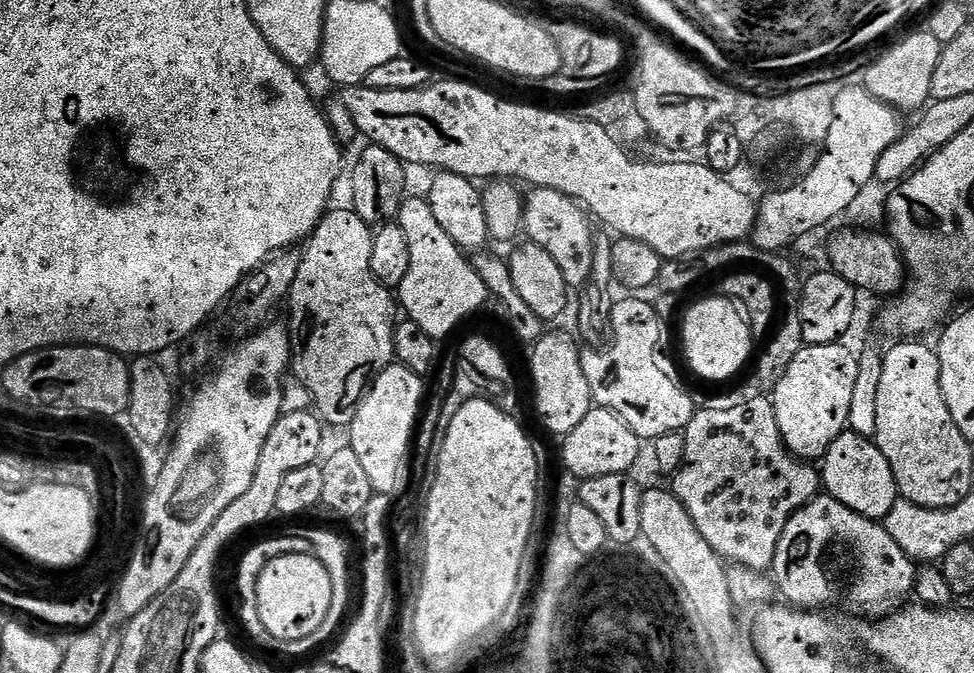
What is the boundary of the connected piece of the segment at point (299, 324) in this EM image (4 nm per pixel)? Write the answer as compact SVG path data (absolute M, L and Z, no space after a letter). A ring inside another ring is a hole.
M344 208L338 209L337 212L325 211L316 223L316 228L303 245L298 274L286 297L286 308L296 308L296 319L290 325L296 332L300 332L300 340L296 340L296 352L300 352L300 356L296 356L296 369L291 372L300 372L300 377L296 380L309 392L314 411L325 425L347 425L350 420L349 413L360 403L369 387L374 369L385 367L394 356L394 300L393 297L392 300L388 297L389 289L381 285L368 266L372 253L373 229L366 222L362 222L356 212ZM308 308L312 308L312 320L316 320L312 344L308 344Z

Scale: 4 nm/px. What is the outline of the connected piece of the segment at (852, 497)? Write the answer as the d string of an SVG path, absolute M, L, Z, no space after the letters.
M846 430L824 451L822 457L822 488L842 506L862 514L868 520L883 521L889 510L896 505L898 493L894 476L886 458L877 450L871 439L863 440L853 430Z

